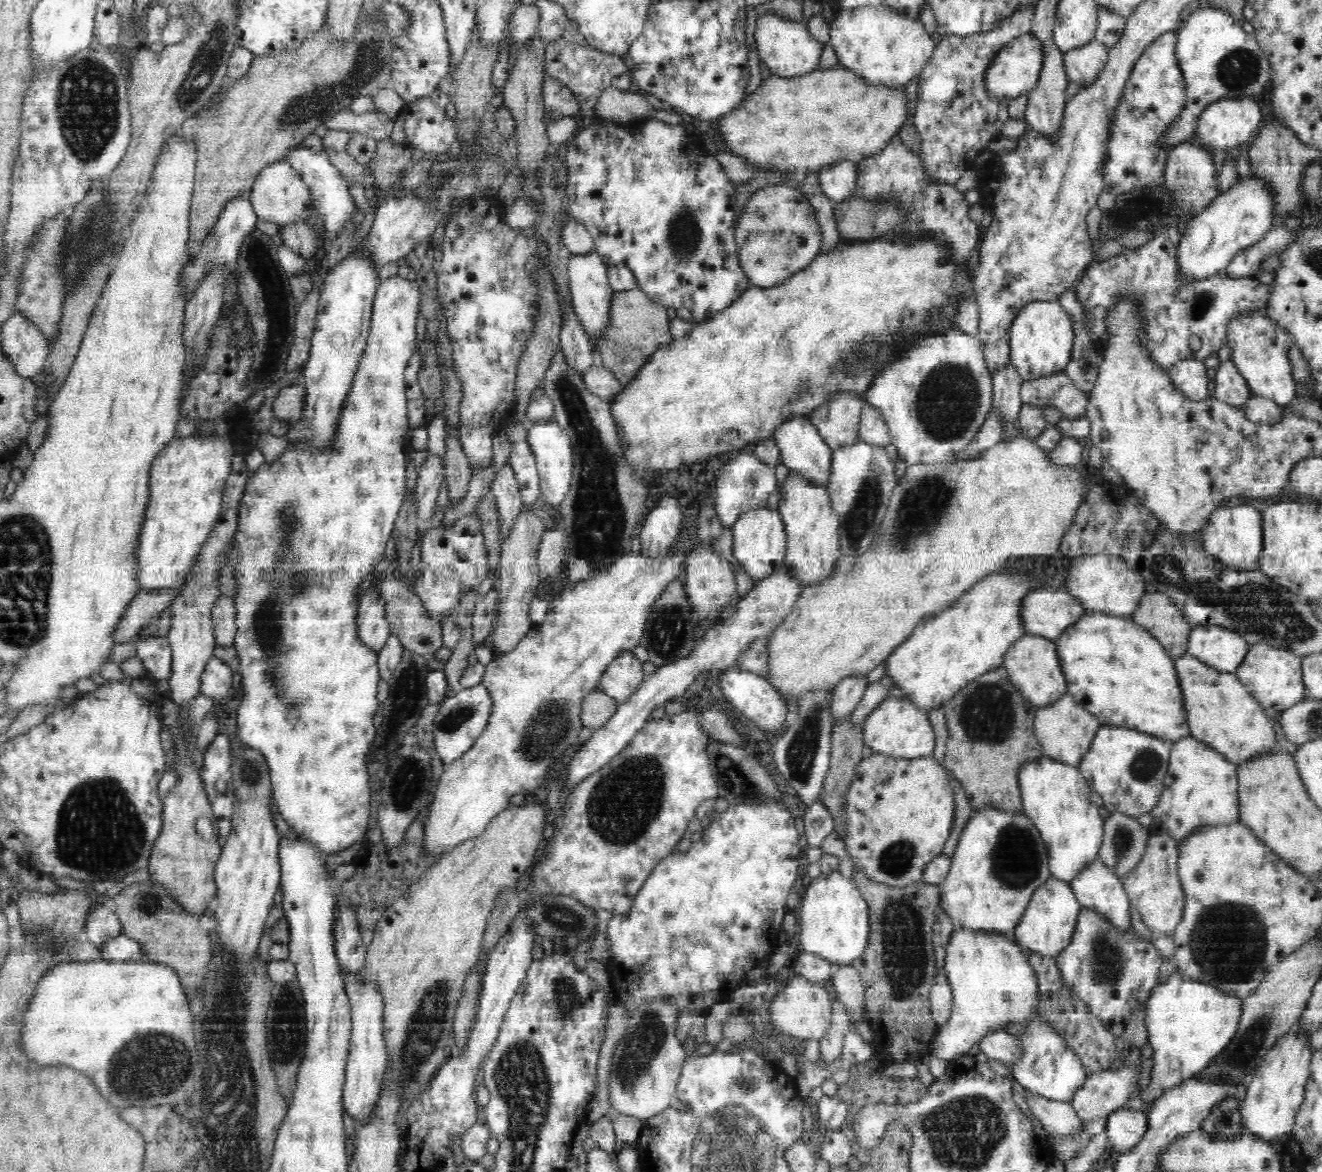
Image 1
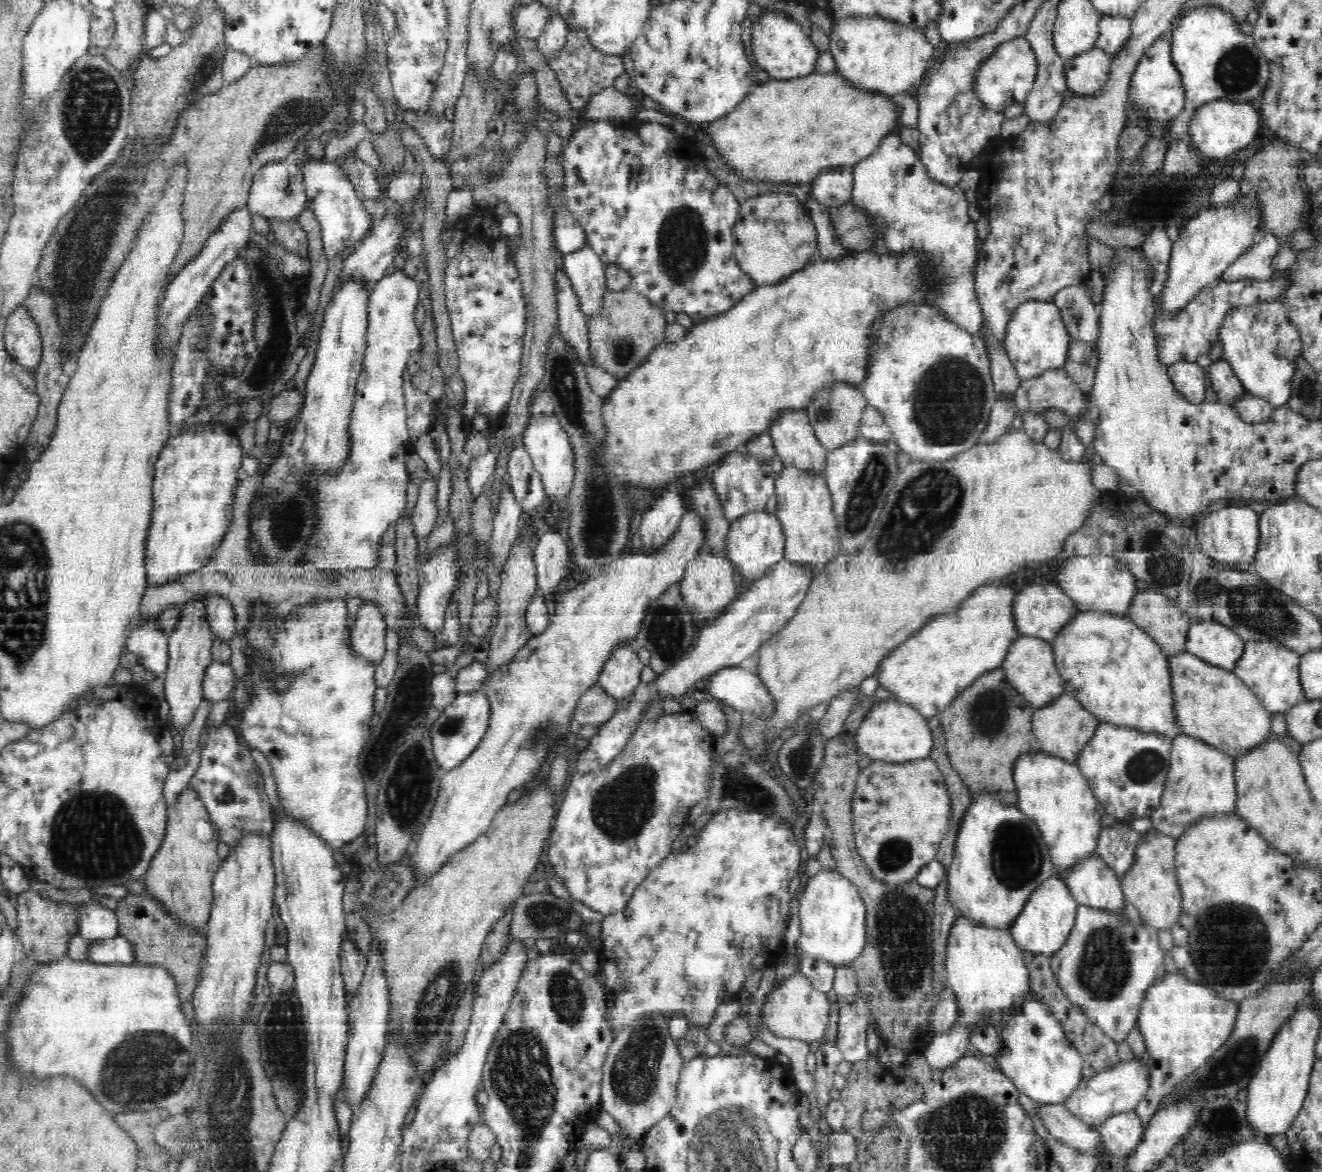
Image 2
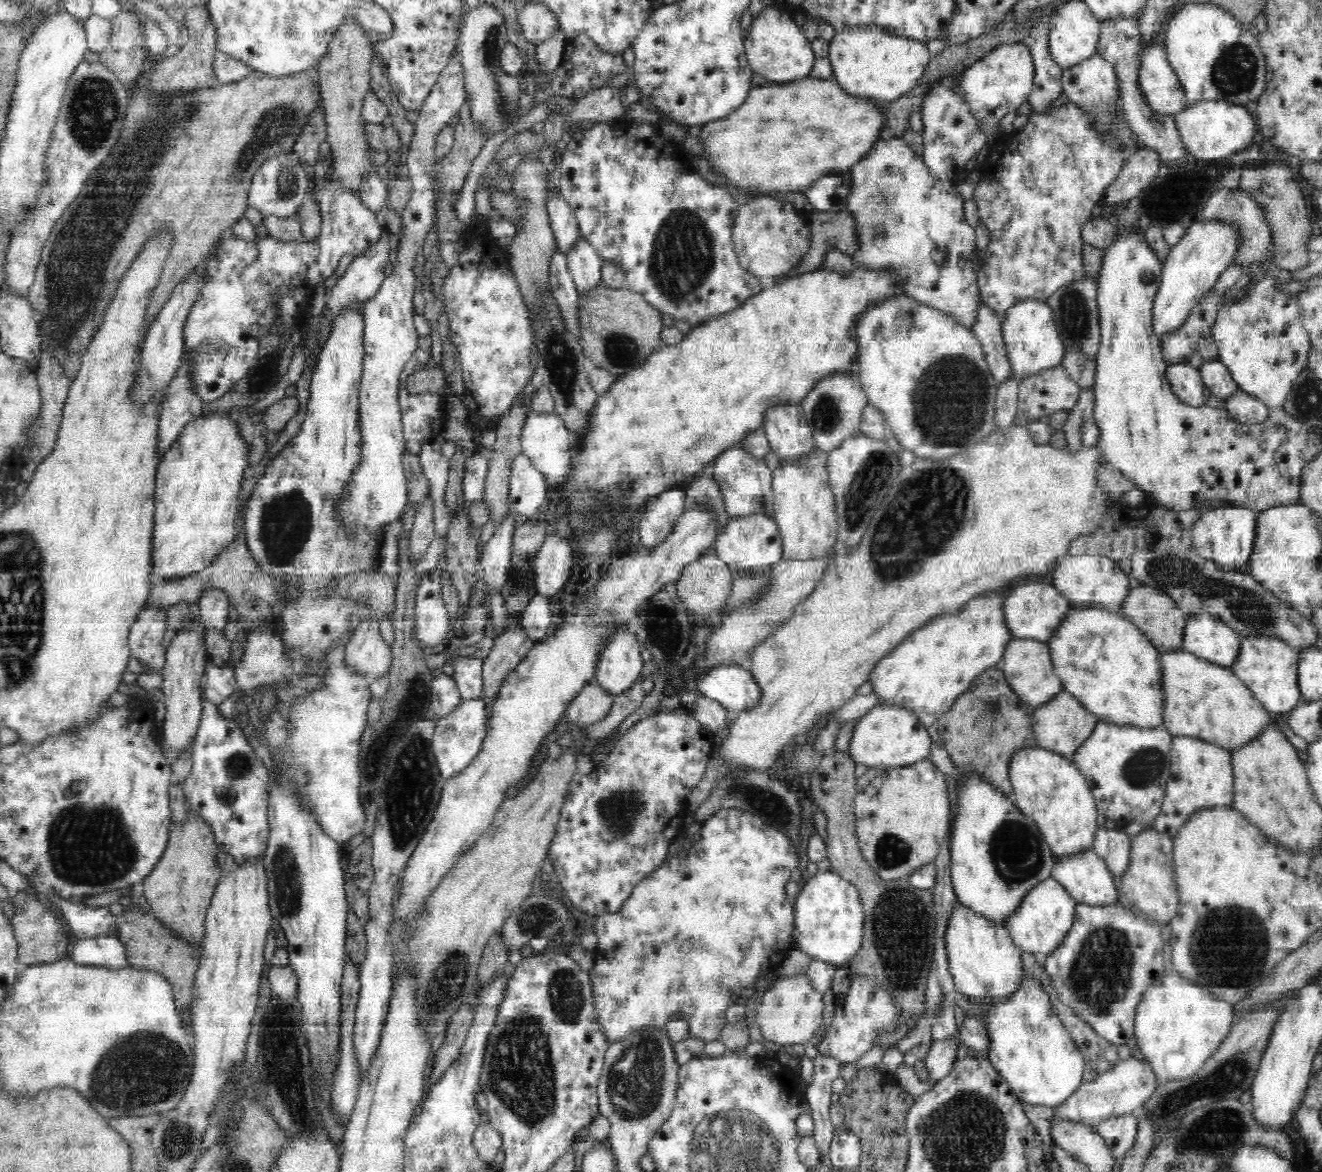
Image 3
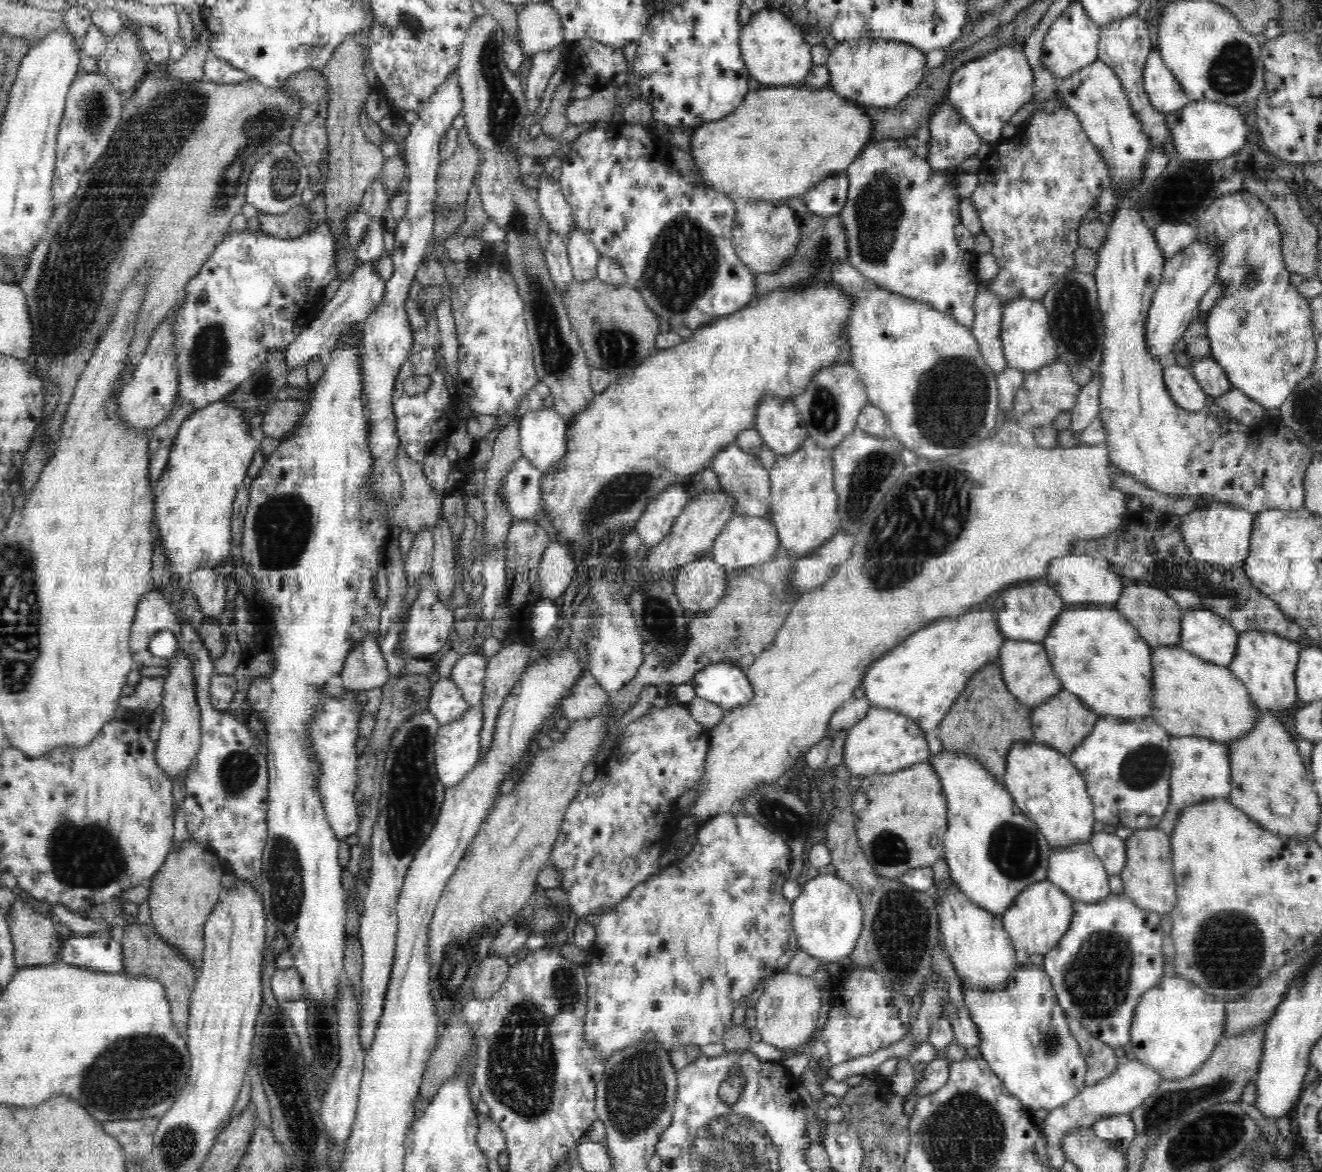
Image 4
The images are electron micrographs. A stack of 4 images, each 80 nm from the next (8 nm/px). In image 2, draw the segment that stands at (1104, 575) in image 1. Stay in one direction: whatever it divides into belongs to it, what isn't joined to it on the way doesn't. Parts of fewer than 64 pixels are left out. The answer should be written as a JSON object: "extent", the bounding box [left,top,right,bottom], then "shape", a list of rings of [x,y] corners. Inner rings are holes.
{"extent":[1058,555,1138,615],"shape":[[[1090,555],[1066,560],[1064,568],[1058,574],[1058,586],[1075,602],[1078,611],[1100,611],[1113,615],[1124,615],[1138,589],[1136,576],[1123,568],[1116,557]]]}

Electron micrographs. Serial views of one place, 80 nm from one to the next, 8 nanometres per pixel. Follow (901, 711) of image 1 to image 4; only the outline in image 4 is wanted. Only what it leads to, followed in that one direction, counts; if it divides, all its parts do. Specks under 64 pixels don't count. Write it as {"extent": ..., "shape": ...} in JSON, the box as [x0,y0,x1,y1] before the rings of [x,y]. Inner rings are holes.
{"extent":[843,707,931,779],"shape":[[[870,707],[866,716],[862,717],[850,730],[847,730],[847,737],[844,741],[843,759],[848,765],[849,774],[861,776],[863,779],[871,773],[890,773],[899,769],[910,767],[923,761],[928,761],[931,755],[929,743],[925,739],[925,733],[920,729],[910,716],[905,713],[894,712],[889,708]]]}

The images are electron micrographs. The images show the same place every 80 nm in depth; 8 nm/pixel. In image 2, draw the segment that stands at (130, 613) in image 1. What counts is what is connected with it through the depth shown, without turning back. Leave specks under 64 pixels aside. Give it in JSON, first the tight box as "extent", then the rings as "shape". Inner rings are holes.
{"extent":[126,474,440,653],"shape":[[[260,474],[242,475],[237,485],[237,491],[234,502],[234,516],[229,522],[230,530],[220,542],[218,550],[214,552],[210,563],[185,578],[178,583],[167,584],[162,587],[147,586],[140,602],[140,608],[133,617],[130,626],[126,628],[127,634],[136,626],[156,618],[163,610],[172,607],[178,607],[184,601],[190,592],[198,592],[198,588],[206,588],[209,594],[226,597],[232,604],[236,615],[235,629],[242,632],[243,625],[247,620],[247,606],[254,601],[262,601],[271,605],[274,609],[276,618],[284,617],[290,609],[298,604],[310,604],[310,602],[322,602],[322,600],[351,600],[359,601],[372,600],[381,609],[389,630],[409,640],[417,650],[427,653],[440,647],[440,641],[436,638],[436,633],[430,631],[420,619],[416,611],[410,613],[406,609],[406,599],[402,595],[401,587],[398,584],[397,576],[392,571],[386,571],[381,568],[356,568],[356,570],[346,570],[344,572],[323,572],[316,569],[312,564],[290,567],[276,567],[262,564],[260,560],[254,560],[252,550],[248,548],[248,510],[254,498],[254,490],[260,482]]]}

